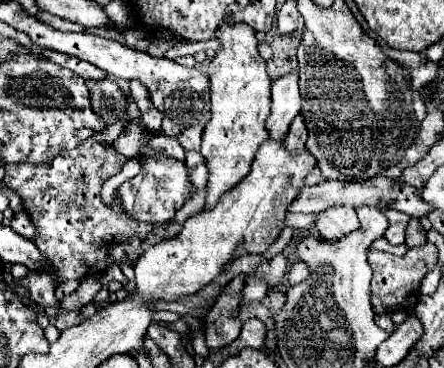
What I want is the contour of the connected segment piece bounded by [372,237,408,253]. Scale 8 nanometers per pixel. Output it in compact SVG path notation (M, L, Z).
M384 237L376 239L376 241L372 243L372 247L378 249L378 251L386 251L386 253L406 253L406 251L408 251L406 245L390 245Z

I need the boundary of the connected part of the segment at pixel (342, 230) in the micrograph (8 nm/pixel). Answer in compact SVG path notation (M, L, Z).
M332 207L316 215L316 227L320 235L334 241L346 237L346 233L358 231L358 225L360 221L356 217L356 211L346 207Z

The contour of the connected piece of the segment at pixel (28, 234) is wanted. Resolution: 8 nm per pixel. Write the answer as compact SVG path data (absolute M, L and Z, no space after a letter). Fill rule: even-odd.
M16 211L16 213L14 213L14 217L12 217L12 221L10 221L10 227L12 227L16 233L24 235L26 239L32 239L34 225L30 223L30 219L28 219L28 215L26 215L24 211Z

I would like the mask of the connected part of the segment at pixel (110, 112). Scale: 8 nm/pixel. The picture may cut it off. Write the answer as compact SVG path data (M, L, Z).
M88 79L86 85L90 91L92 109L98 111L98 115L106 121L106 125L112 125L116 119L120 119L126 113L126 107L128 107L126 93L122 93L122 89L114 81Z

